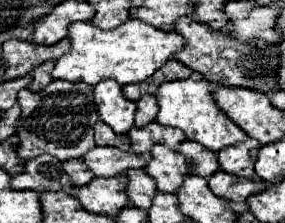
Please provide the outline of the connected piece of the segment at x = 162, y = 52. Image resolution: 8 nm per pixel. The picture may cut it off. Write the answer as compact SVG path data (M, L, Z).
M130 19L112 31L98 29L92 23L72 23L68 39L72 43L72 49L68 55L56 61L52 77L70 83L84 81L88 85L96 85L104 79L116 79L120 85L142 83L154 71L158 71L174 53L178 53L186 43L182 35L174 31L166 33L140 19Z

